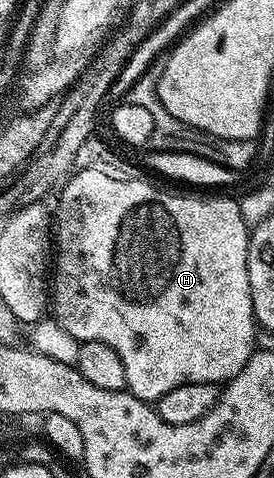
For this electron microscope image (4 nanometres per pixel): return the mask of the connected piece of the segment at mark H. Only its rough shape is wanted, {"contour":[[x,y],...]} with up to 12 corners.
{"contour":[[75,170],[60,328],[156,403],[254,354],[231,198]]}

